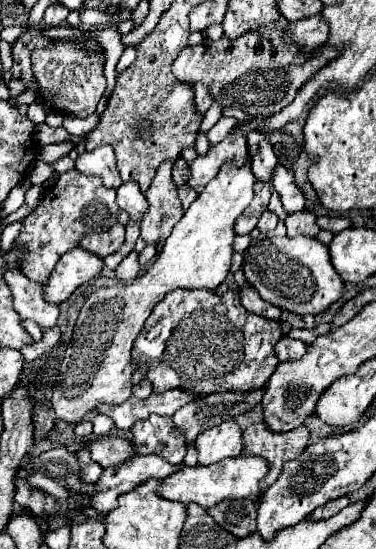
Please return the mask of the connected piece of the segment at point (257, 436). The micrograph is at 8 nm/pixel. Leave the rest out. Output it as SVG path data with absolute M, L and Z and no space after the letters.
M256 423L250 425L242 439L244 439L244 451L242 455L258 455L264 457L270 465L270 471L266 473L266 477L260 481L260 489L268 489L280 475L282 465L286 461L292 461L296 457L302 455L304 447L308 445L308 429L300 427L294 429L290 433L270 433L266 429L266 423Z

